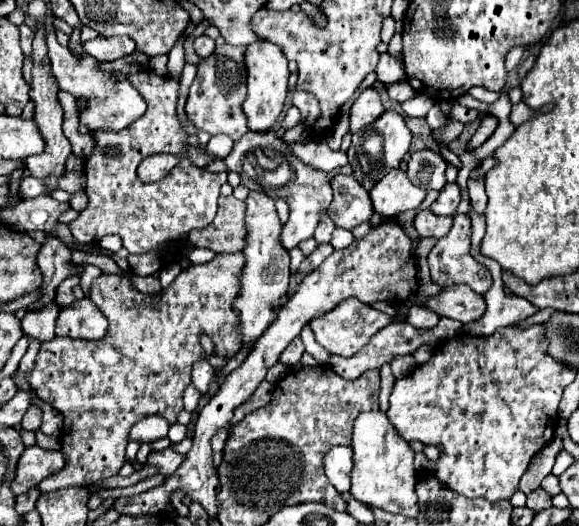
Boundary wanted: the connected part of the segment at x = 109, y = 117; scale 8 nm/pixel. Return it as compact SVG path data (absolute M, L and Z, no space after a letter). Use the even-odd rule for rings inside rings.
M46 25L46 45L48 45L48 57L52 65L52 73L56 75L58 87L62 91L72 93L74 97L86 97L88 107L80 113L80 121L94 129L110 129L118 131L140 119L146 111L146 101L138 91L126 81L126 75L122 73L104 73L98 69L98 61L90 55L84 59L76 59L68 47L62 47L56 41L56 31Z

